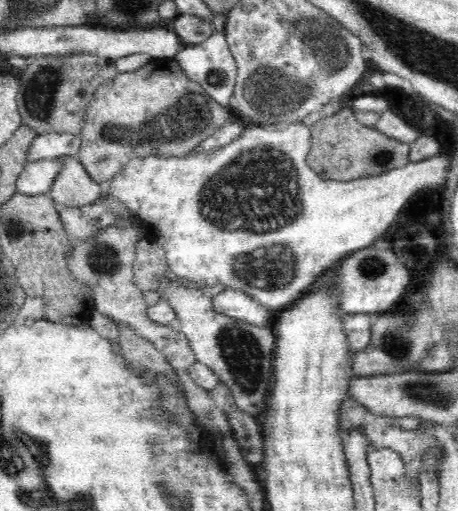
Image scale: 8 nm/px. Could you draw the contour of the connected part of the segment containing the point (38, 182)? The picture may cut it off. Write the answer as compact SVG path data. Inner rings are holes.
M43 159L26 164L16 182L16 191L27 196L48 193L61 169L63 161L59 159Z

